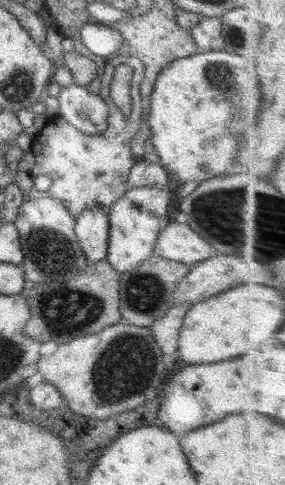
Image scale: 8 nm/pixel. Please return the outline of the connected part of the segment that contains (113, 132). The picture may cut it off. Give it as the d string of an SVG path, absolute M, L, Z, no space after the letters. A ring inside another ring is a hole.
M114 55L108 59L104 66L100 84L100 97L108 106L109 120L107 129L98 135L80 134L76 129L68 127L63 118L55 116L50 118L38 134L31 139L26 147L32 151L35 164L29 171L32 179L38 176L49 177L52 184L47 191L39 191L34 186L27 191L27 197L33 200L50 196L60 199L68 207L68 211L77 218L83 210L92 206L101 205L107 214L110 213L113 203L121 198L127 191L126 182L131 169L137 159L132 154L131 142L141 126L142 98L140 84L144 80L144 64L134 56ZM117 65L128 65L131 68L132 81L130 95L135 100L133 112L125 117L110 97L110 82L114 77Z

